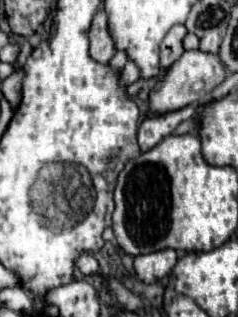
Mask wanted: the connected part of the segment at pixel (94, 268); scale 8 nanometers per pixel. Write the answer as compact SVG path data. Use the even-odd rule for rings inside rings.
M82 254L82 256L76 260L76 268L78 268L84 276L88 276L88 274L98 272L98 262L96 262L96 258L94 258L92 254Z

